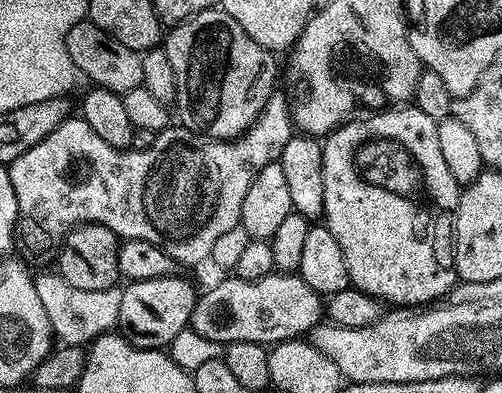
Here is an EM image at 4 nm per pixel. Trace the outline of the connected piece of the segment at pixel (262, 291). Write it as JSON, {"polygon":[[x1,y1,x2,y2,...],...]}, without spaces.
{"polygon":[[272,272,255,281,227,276,212,290,198,295,190,329,206,340,230,344,261,342,274,344,298,339,321,322,321,298,294,273]]}

